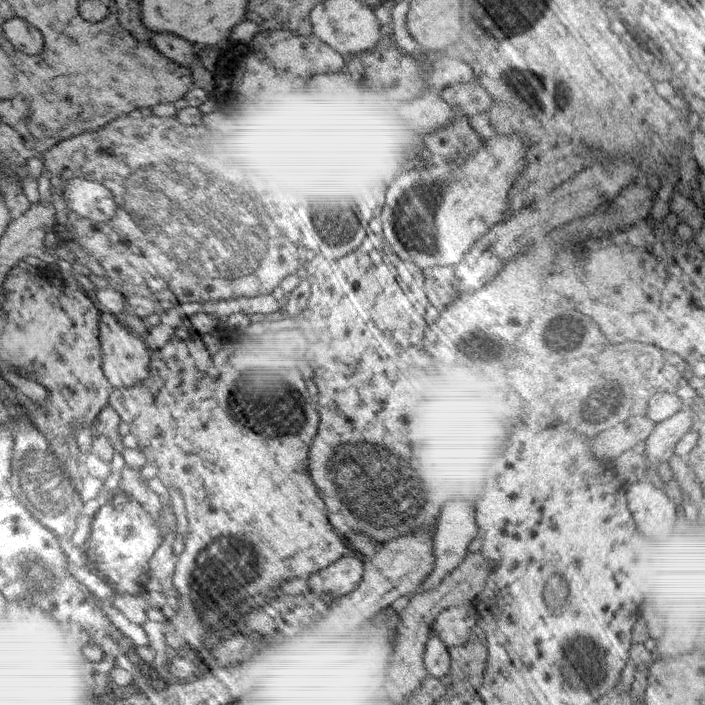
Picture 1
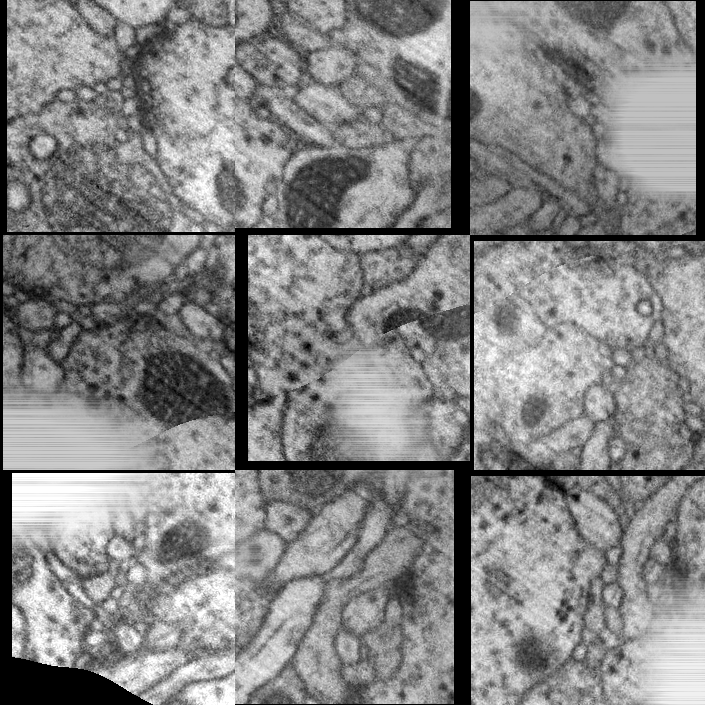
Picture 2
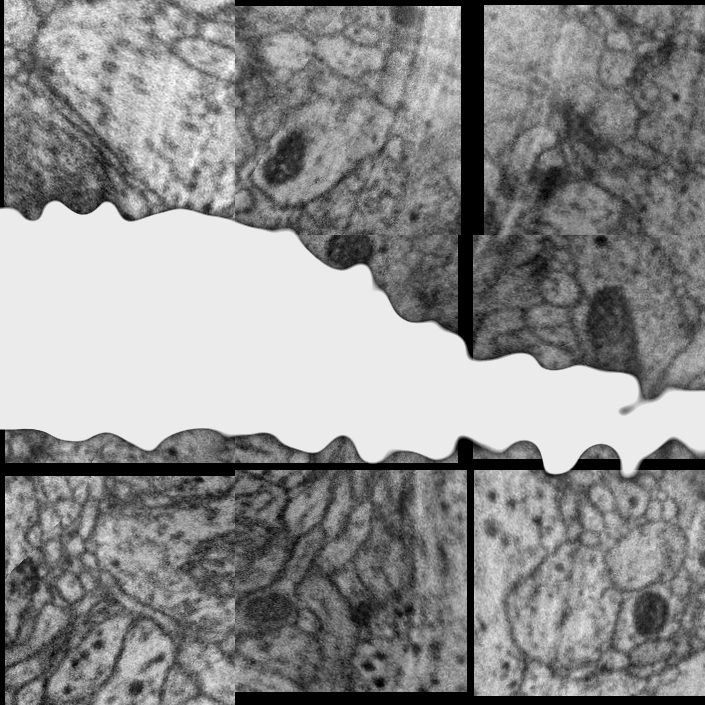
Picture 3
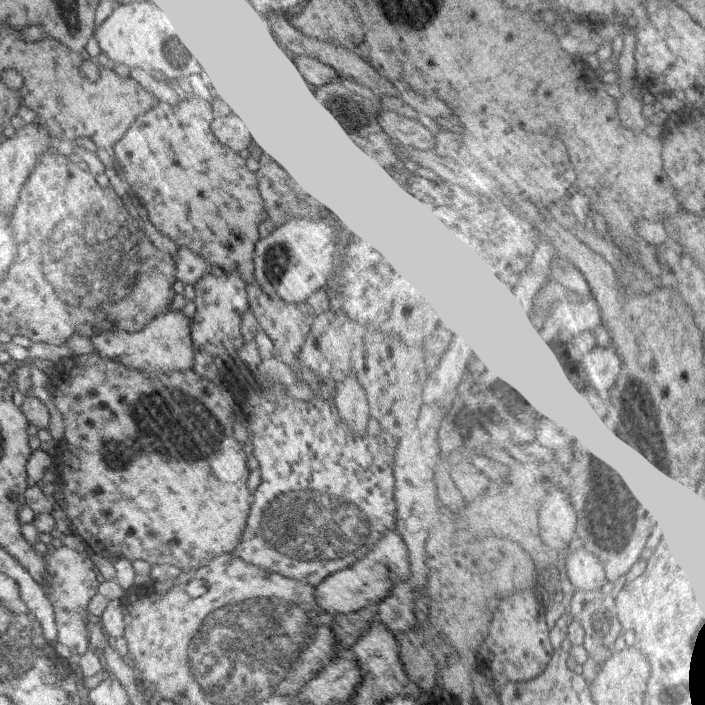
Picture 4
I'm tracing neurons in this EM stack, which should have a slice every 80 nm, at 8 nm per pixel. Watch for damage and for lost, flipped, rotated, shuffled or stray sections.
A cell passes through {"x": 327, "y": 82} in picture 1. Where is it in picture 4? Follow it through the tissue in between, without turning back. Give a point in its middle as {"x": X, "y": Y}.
{"x": 233, "y": 132}

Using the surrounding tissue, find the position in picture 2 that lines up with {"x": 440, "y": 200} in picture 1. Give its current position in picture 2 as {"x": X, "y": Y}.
{"x": 342, "y": 184}

